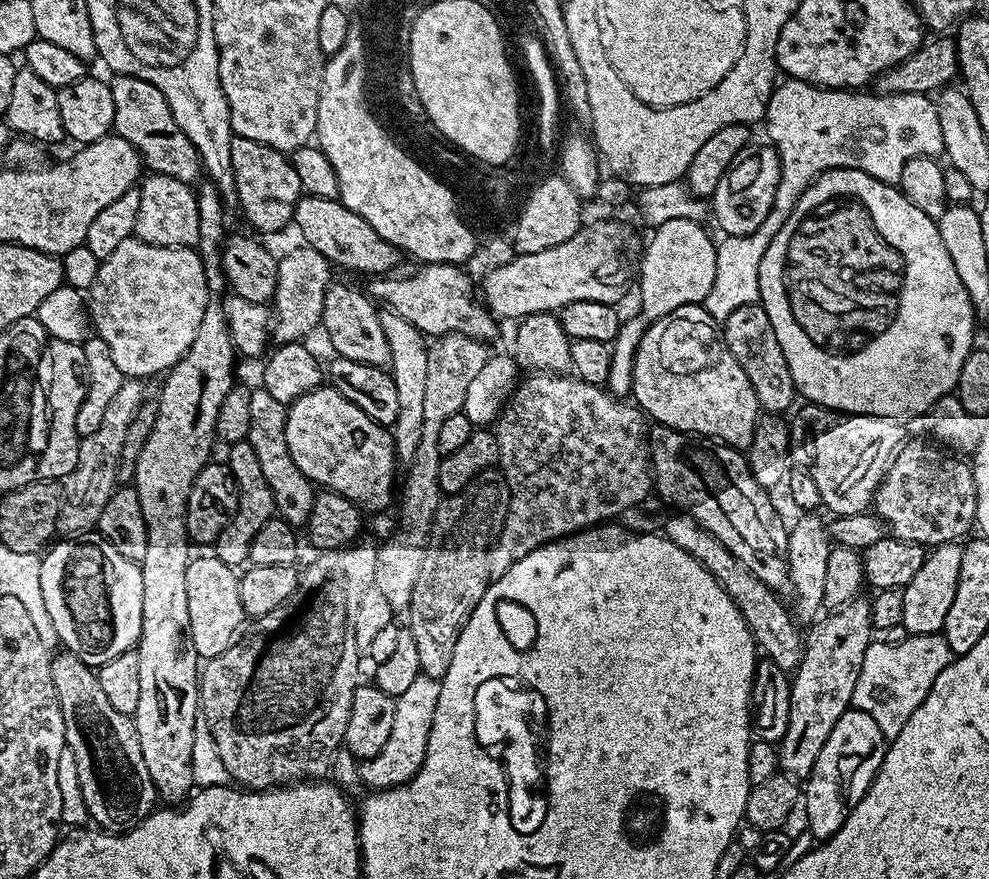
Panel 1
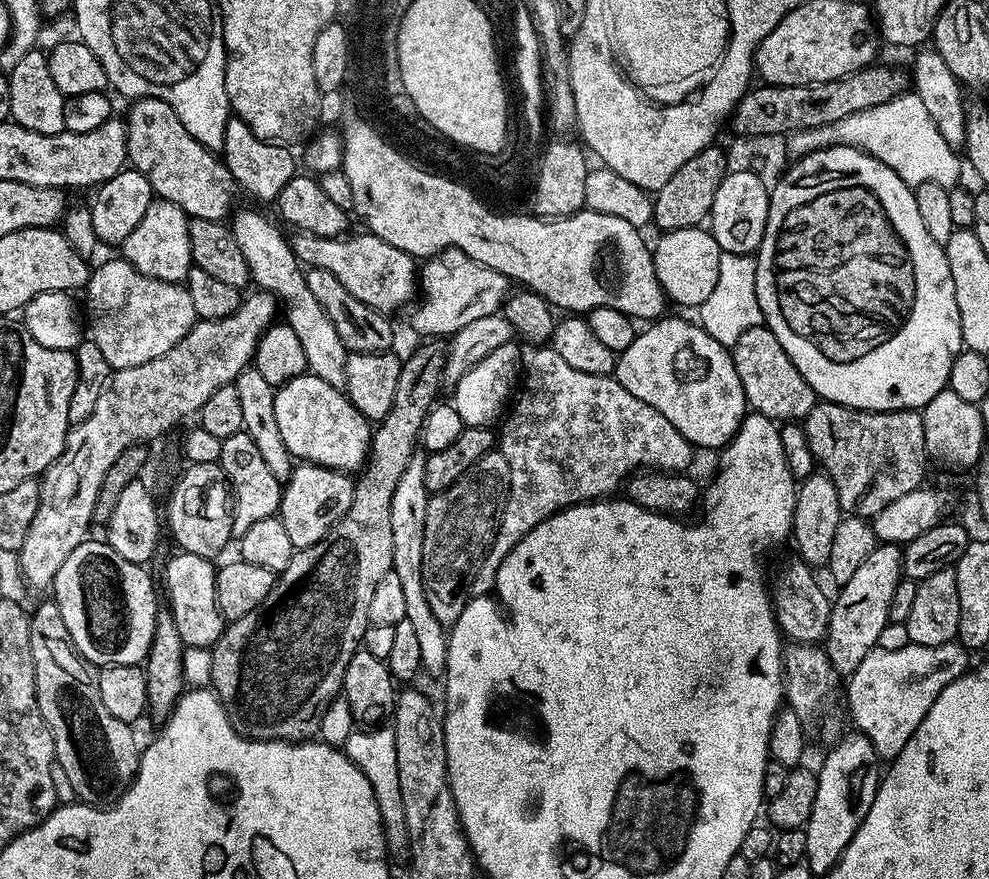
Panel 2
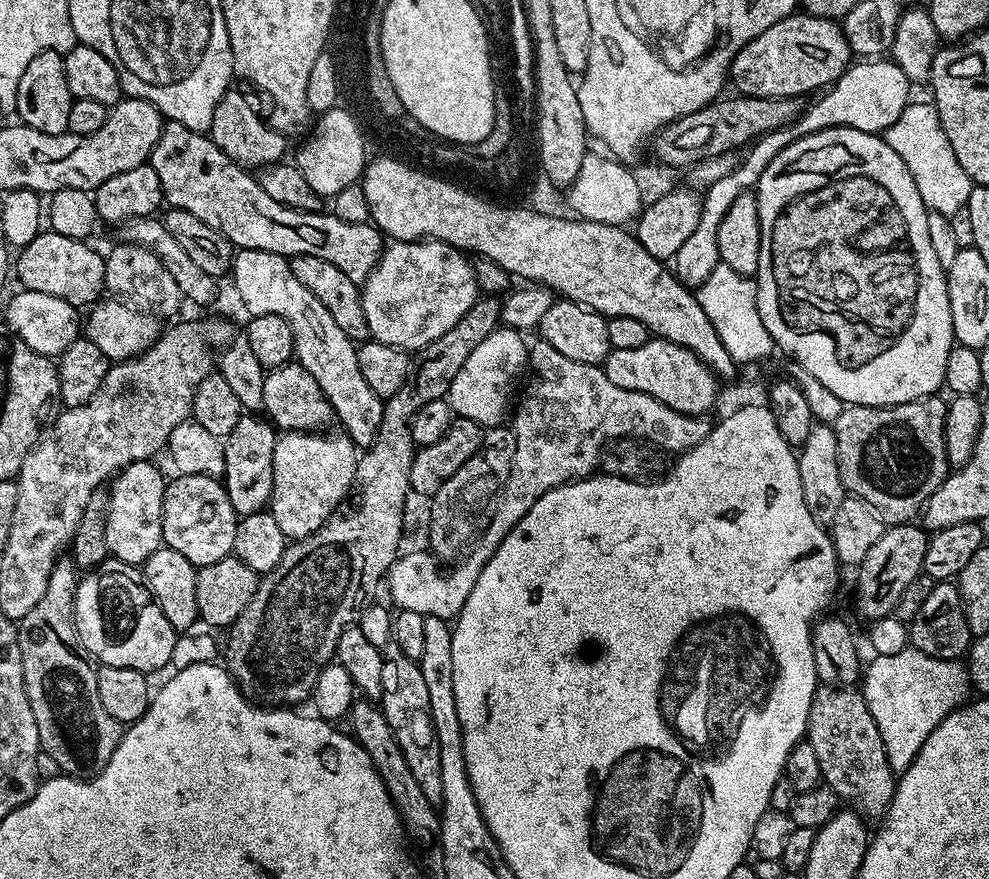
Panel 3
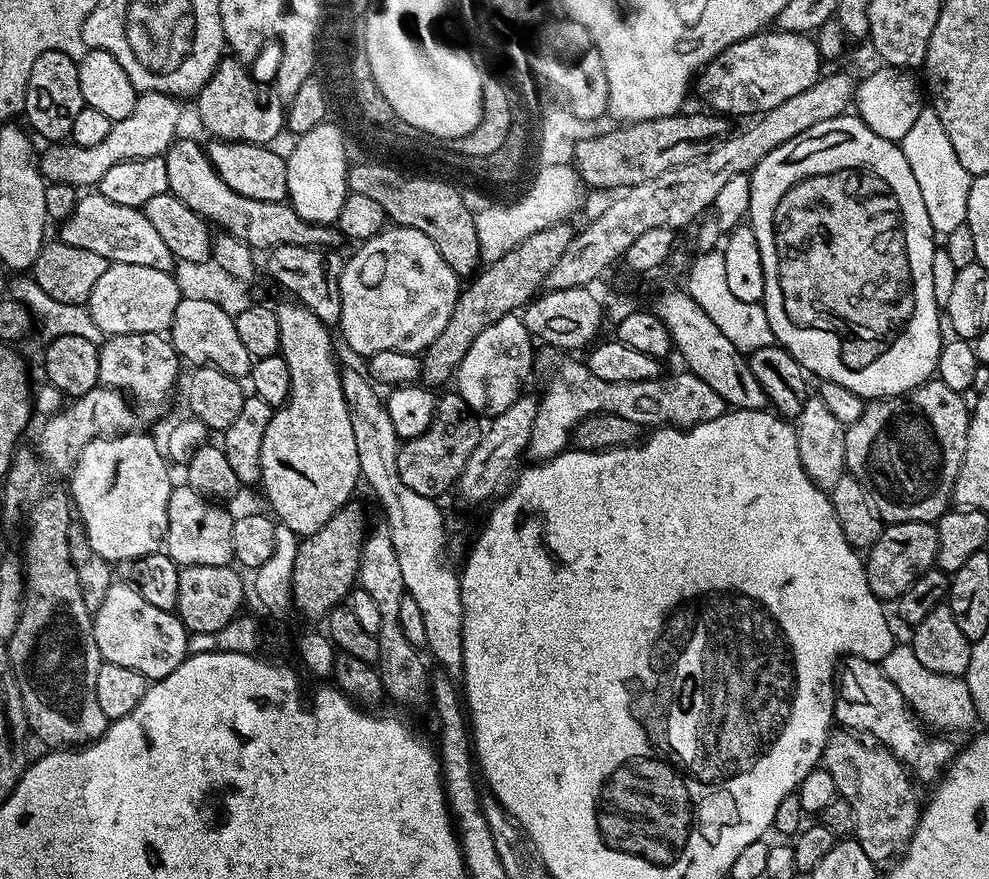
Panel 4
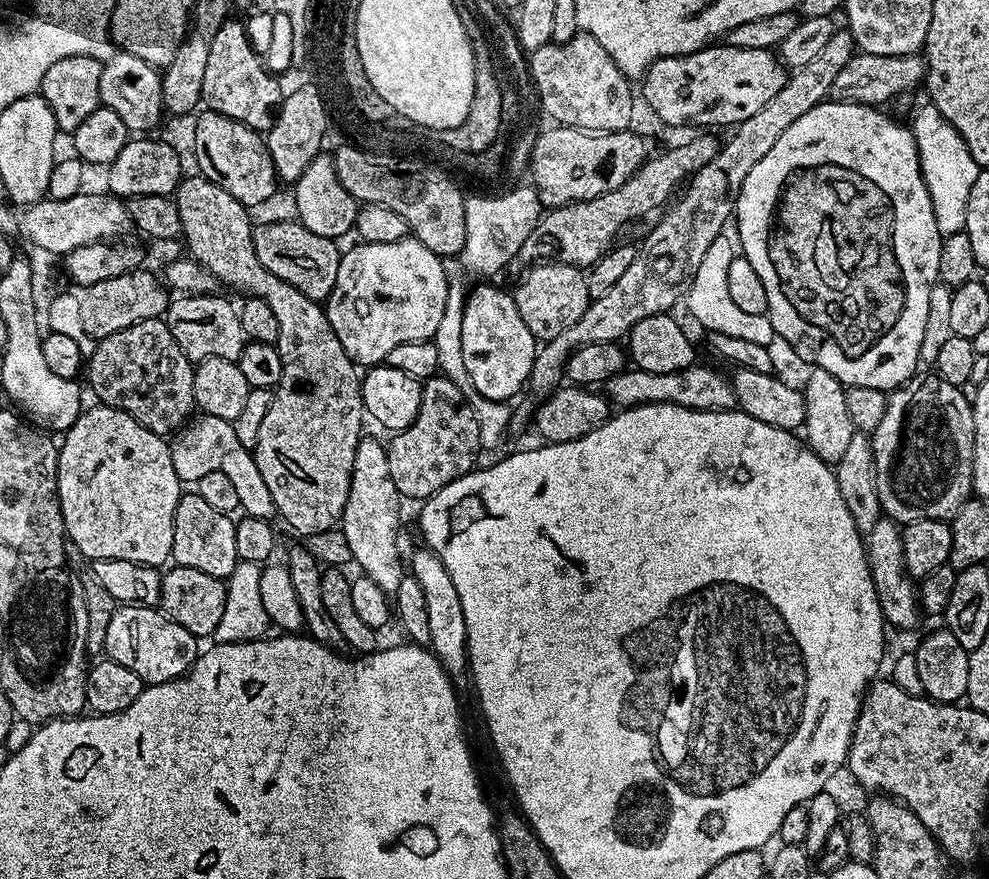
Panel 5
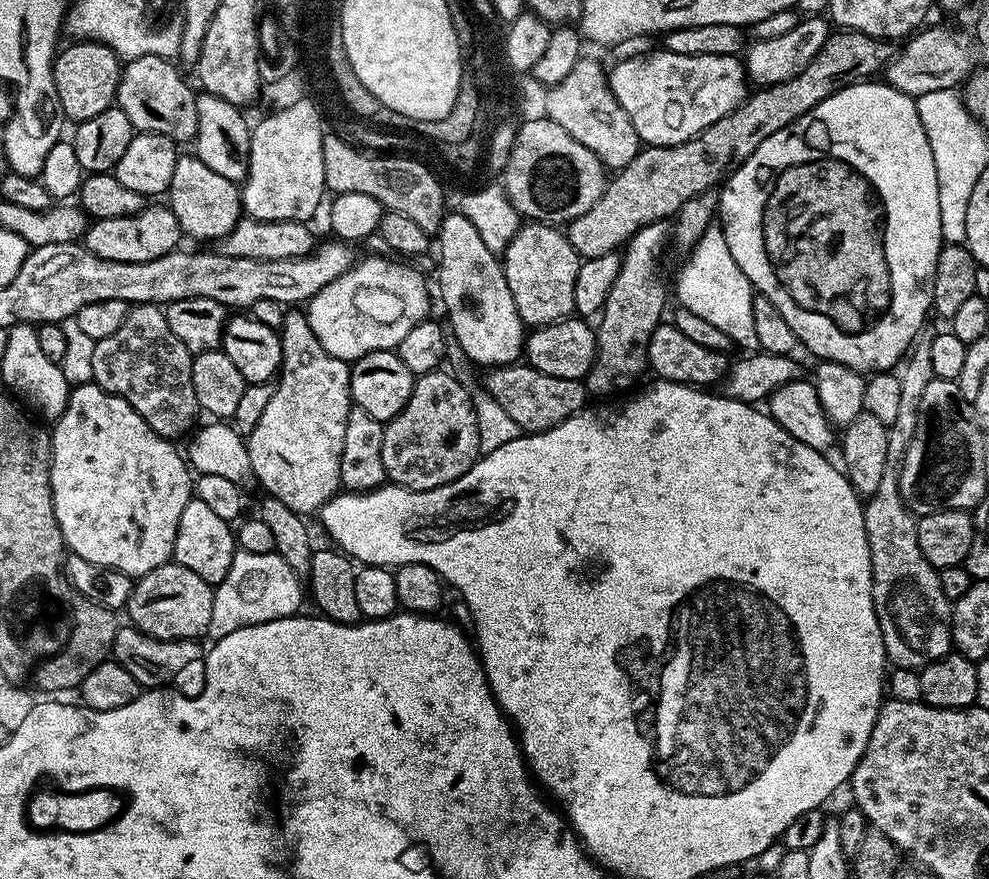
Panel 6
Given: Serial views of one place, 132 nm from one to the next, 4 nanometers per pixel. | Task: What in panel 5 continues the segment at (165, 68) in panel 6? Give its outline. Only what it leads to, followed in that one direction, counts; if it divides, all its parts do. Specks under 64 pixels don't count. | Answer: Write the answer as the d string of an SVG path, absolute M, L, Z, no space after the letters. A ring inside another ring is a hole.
M117 50L112 57L103 61L102 78L98 78L98 94L101 105L114 110L114 114L126 122L129 133L151 133L148 131L158 127L160 119L165 119L161 73L150 62L142 62L138 54Z

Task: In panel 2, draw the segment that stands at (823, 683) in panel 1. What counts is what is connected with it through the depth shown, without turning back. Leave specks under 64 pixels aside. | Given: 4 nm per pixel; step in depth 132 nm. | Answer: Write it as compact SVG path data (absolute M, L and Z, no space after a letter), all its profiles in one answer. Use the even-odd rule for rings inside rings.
M877 543L875 550L854 570L850 582L846 582L839 589L840 592L832 600L832 613L828 623L828 635L826 637L826 651L830 662L837 674L847 678L852 675L854 670L858 670L858 662L870 654L870 650L881 643L884 635L884 628L888 623L888 611L890 610L890 598L894 598L894 590L898 582L902 579L902 565L904 563L904 554L901 545Z

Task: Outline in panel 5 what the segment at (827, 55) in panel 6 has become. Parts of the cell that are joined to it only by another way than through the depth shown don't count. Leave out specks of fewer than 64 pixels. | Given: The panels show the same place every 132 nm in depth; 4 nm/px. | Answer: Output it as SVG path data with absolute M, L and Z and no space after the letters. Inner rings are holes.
M696 136L685 144L676 144L673 148L658 153L657 156L656 153L649 155L644 165L629 180L622 182L618 190L610 190L598 198L547 209L536 223L536 229L530 234L530 238L522 242L519 263L528 266L533 262L555 262L572 264L581 270L591 268L598 262L598 258L606 255L608 249L617 243L616 235L627 224L632 224L651 212L659 213L677 195L681 185L693 173L702 170L702 166L706 166L710 158L714 158L720 146L721 141L712 136Z

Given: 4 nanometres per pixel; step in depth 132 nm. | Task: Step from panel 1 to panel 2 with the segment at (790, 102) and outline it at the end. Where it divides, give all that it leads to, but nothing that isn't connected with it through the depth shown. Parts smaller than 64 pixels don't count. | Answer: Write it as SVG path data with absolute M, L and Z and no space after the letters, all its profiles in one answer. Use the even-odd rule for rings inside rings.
M912 90L882 106L850 114L850 118L841 118L826 126L793 132L790 136L790 148L797 157L817 152L819 148L828 148L831 144L845 144L870 153L878 158L878 162L890 166L890 170L897 172L902 182L909 186L922 182L938 182L938 186L950 189L961 183L957 149L951 148L946 138L942 138L938 126L934 124L934 118L930 118L930 113L926 111L922 98L918 98ZM729 252L723 253L718 265L718 282L710 296L698 307L699 323L717 342L731 346L754 326L762 323L764 315L758 306L756 293L756 258L755 255L735 256Z

